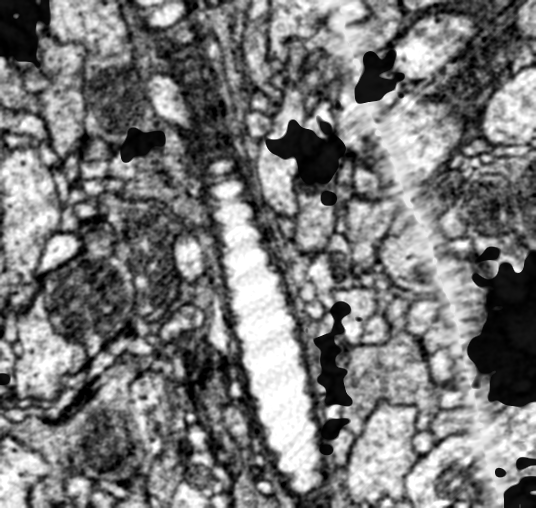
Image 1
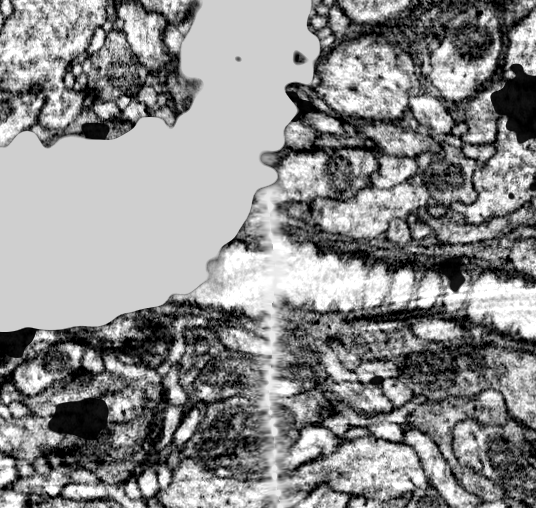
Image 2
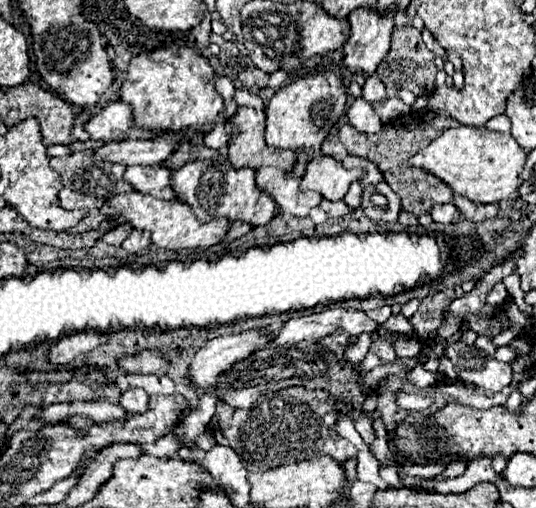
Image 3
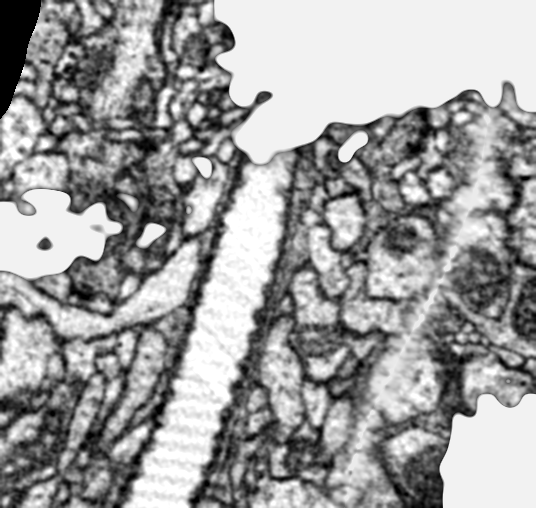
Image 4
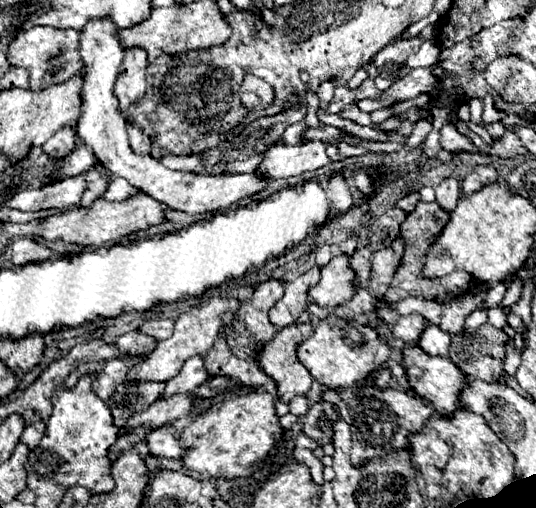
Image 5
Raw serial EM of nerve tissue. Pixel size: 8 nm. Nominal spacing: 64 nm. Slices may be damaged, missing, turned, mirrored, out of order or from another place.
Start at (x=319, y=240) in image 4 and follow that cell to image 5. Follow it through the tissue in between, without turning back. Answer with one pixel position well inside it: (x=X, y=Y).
(x=294, y=300)

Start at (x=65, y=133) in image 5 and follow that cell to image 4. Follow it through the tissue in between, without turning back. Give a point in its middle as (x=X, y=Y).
(x=55, y=368)

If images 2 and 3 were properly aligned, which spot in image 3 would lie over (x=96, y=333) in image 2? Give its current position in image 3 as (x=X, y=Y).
(x=437, y=331)

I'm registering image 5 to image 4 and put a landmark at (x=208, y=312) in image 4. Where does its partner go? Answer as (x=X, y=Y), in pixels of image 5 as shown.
(x=201, y=238)

